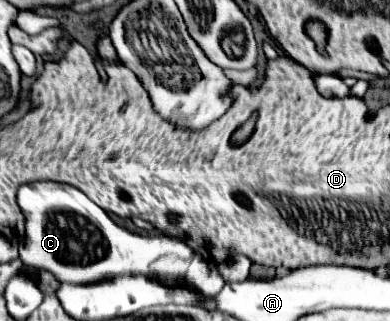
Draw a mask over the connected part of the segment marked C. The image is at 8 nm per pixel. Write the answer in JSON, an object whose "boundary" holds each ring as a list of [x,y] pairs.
{"boundary":[[[37,181],[31,185],[23,185],[17,193],[17,203],[27,219],[25,241],[19,249],[19,257],[27,267],[39,267],[51,271],[63,283],[93,283],[117,275],[147,275],[151,279],[163,279],[163,283],[187,283],[187,287],[195,287],[201,295],[211,301],[223,289],[225,281],[217,273],[215,265],[209,259],[199,257],[191,247],[187,247],[181,239],[171,239],[167,235],[137,235],[119,227],[99,205],[95,205],[87,195],[79,189],[67,187],[55,181]]]}

